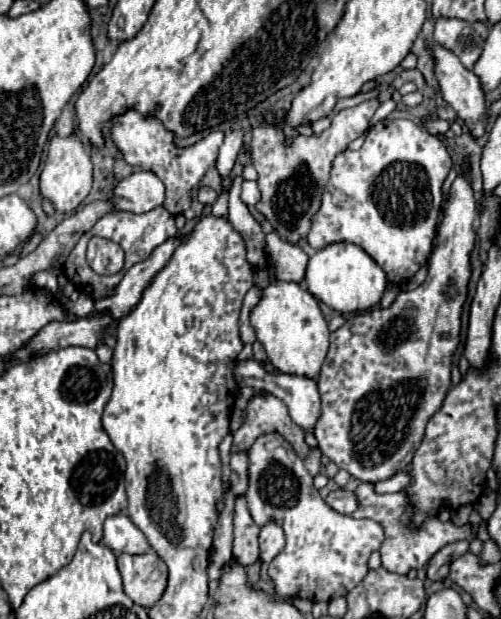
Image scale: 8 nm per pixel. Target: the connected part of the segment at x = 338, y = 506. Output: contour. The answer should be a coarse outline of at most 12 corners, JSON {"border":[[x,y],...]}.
{"border":[[347,489],[331,491],[325,501],[337,513],[351,515],[359,507]]}

